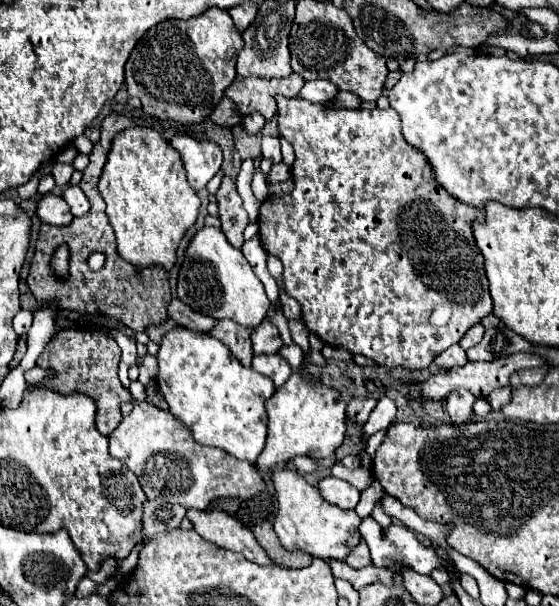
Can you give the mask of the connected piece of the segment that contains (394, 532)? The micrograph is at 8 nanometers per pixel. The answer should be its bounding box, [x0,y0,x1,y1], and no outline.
[359,516,445,574]

